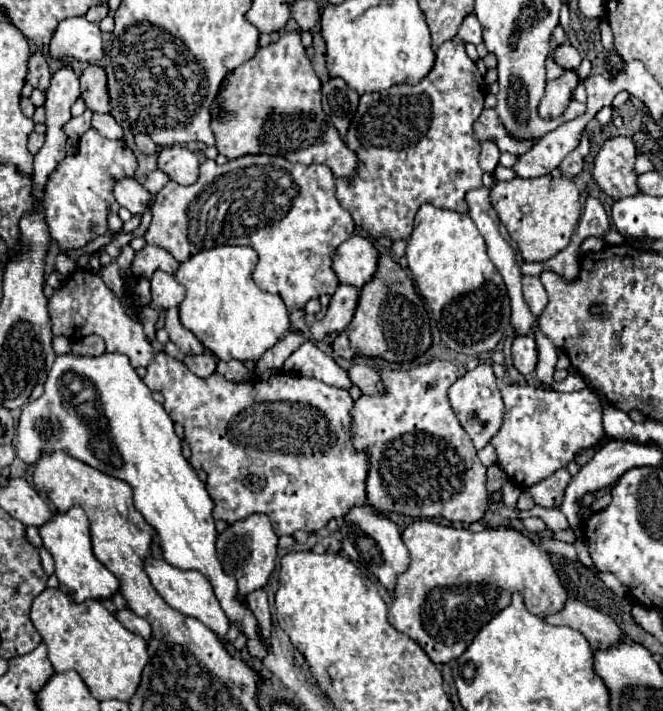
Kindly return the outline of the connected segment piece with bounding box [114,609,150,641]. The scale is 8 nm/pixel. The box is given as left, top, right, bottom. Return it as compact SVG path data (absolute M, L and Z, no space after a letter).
M116 609L116 619L126 627L126 629L130 629L132 633L140 633L146 641L150 639L150 625L148 625L148 621L146 619L142 619L142 617L138 617L138 615L134 615L130 609Z

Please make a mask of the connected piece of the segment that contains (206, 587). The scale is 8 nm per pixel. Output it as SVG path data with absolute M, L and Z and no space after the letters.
M146 559L146 573L154 585L154 589L162 595L162 599L176 611L188 615L188 617L194 617L198 621L202 621L206 627L210 627L212 631L216 631L220 637L226 637L228 633L228 627L230 627L230 619L226 617L226 613L222 611L216 595L214 595L214 589L210 585L210 581L196 569L190 569L190 571L184 571L184 569L178 569L178 567L172 567L168 565L166 561L158 561L158 559Z

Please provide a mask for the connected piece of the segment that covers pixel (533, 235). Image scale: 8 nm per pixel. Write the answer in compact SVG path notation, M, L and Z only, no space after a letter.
M514 177L512 181L496 183L490 191L490 197L500 221L508 229L510 237L518 243L524 261L548 261L566 249L582 211L580 191L568 177Z

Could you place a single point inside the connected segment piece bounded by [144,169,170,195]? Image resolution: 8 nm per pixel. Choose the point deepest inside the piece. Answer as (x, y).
(156, 180)

